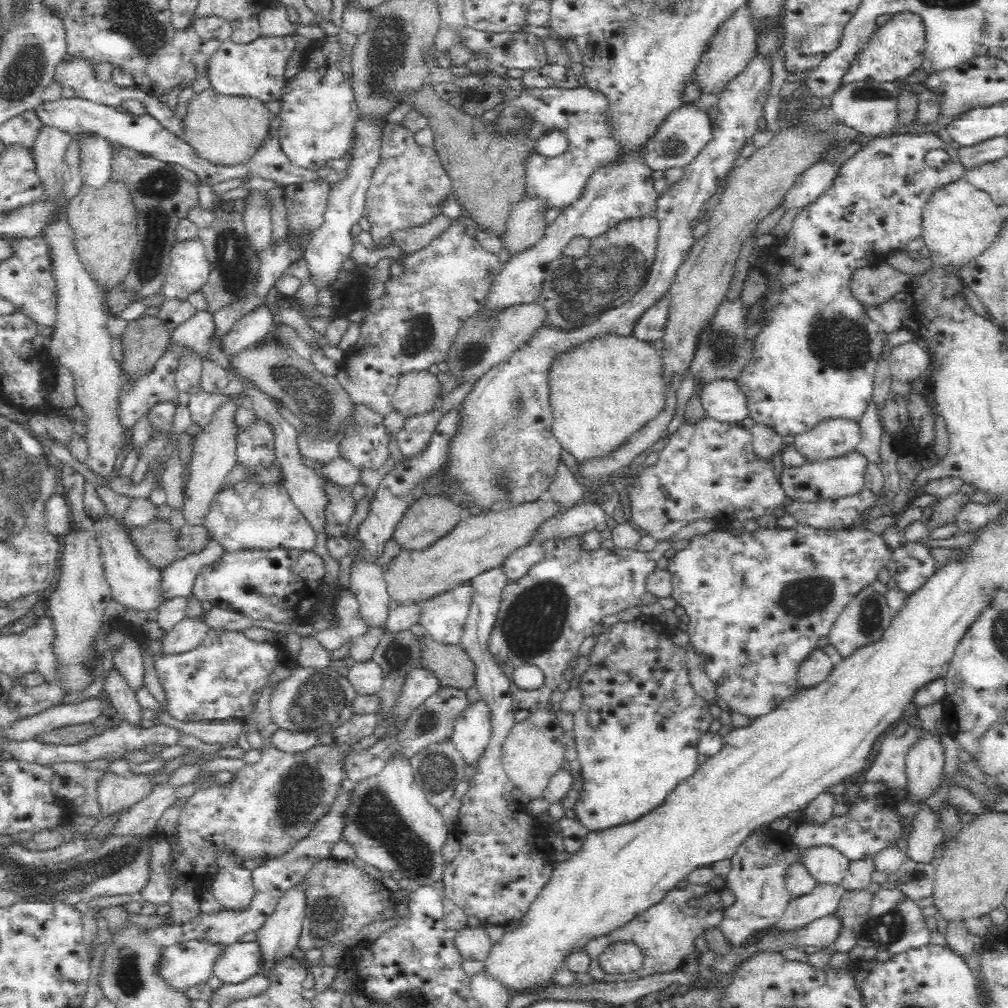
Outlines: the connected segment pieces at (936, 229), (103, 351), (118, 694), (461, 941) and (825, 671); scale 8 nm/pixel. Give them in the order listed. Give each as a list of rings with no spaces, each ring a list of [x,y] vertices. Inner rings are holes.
[[[962,178],[953,183],[945,184],[933,194],[923,209],[922,238],[929,248],[929,257],[934,266],[961,267],[970,262],[976,256],[980,256],[990,244],[994,242],[996,235],[1001,230],[1004,210],[999,208],[991,196],[975,186],[972,186],[966,179]]]
[[[64,215],[64,218],[56,220],[52,225],[46,225],[43,230],[43,235],[46,237],[46,240],[49,240],[49,247],[53,249],[53,275],[56,276],[57,283],[57,319],[53,328],[53,335],[50,336],[51,343],[47,355],[48,360],[50,360],[50,362],[55,366],[60,365],[70,369],[72,377],[74,377],[74,395],[76,395],[76,404],[79,404],[80,408],[84,410],[84,414],[86,414],[86,424],[84,424],[86,427],[86,434],[84,434],[84,441],[86,441],[86,445],[88,445],[88,460],[86,460],[85,463],[88,465],[88,468],[94,472],[94,474],[98,474],[98,476],[102,476],[102,478],[108,480],[108,478],[112,476],[112,472],[116,470],[116,466],[114,466],[114,464],[116,464],[116,458],[122,454],[122,448],[124,448],[124,444],[126,444],[126,440],[128,440],[126,430],[128,432],[129,429],[125,428],[125,425],[122,424],[120,415],[121,388],[124,386],[123,378],[125,376],[122,374],[119,362],[111,355],[112,336],[106,327],[110,315],[106,314],[106,311],[102,310],[102,297],[100,297],[98,287],[96,287],[96,281],[88,274],[88,272],[86,272],[83,262],[78,258],[78,253],[74,250],[74,243],[72,243],[70,225],[66,222],[67,216]]]
[[[114,668],[106,678],[103,691],[108,693],[108,699],[112,701],[120,719],[134,727],[141,727],[142,706],[138,703],[135,692],[125,684],[124,677],[120,677]]]
[[[484,925],[479,927],[466,927],[456,931],[454,944],[463,960],[484,960],[488,958],[492,943],[486,934]]]
[[[815,648],[804,660],[798,671],[798,689],[809,688],[822,683],[830,674],[834,662],[823,648]]]

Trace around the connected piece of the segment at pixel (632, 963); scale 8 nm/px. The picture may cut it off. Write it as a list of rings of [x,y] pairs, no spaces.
[[[618,941],[612,943],[599,956],[598,962],[609,975],[636,972],[642,968],[642,951],[637,944]]]

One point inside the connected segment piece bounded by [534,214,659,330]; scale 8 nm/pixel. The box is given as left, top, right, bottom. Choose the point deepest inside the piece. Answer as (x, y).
(573, 292)

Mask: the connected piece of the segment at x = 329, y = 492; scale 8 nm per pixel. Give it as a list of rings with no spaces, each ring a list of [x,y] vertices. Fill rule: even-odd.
[[[324,479],[326,496],[329,498],[325,510],[325,532],[328,537],[342,537],[347,533],[347,526],[356,511],[357,501],[352,497],[350,488]]]

